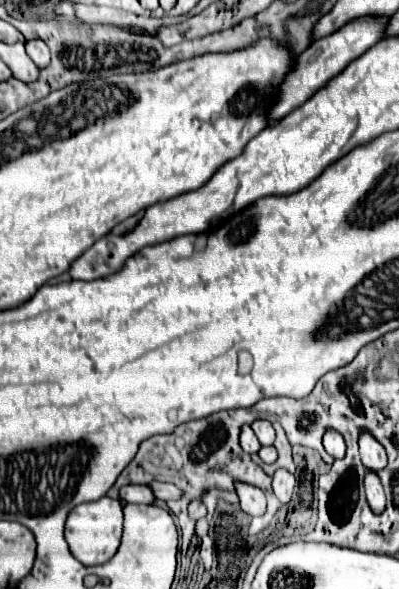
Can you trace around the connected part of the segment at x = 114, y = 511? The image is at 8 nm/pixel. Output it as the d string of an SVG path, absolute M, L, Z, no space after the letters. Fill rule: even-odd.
M101 497L91 503L81 503L69 513L65 525L65 539L77 561L81 561L83 565L101 565L107 563L117 553L121 531L123 531L121 503L111 497Z

